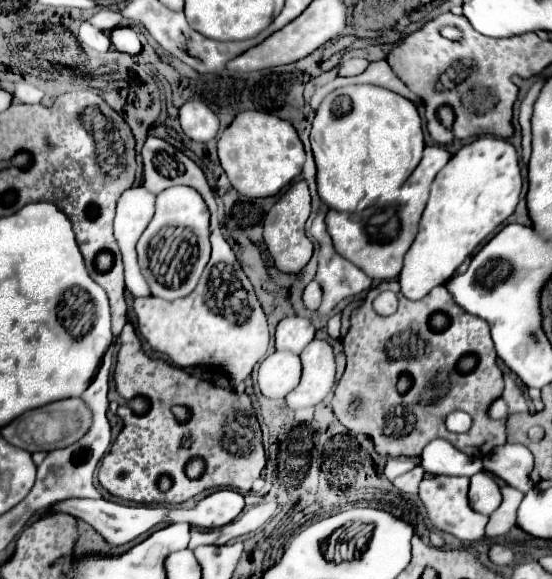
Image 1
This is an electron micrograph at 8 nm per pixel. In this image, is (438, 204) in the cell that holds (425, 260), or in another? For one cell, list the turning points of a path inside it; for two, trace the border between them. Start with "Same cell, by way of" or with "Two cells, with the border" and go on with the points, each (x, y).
Same cell, by way of (432, 232)

